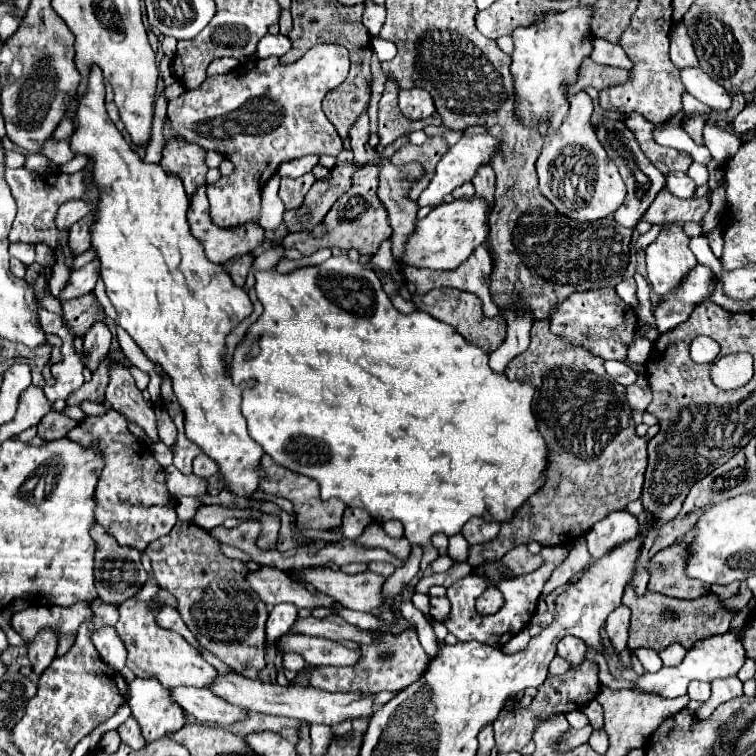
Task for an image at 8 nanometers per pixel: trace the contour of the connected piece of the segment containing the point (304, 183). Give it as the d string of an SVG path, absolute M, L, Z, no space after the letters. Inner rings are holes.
M309 172L301 178L281 178L281 188L279 188L279 198L285 204L285 210L291 208L299 208L305 194L309 192L309 188L317 182L317 178Z

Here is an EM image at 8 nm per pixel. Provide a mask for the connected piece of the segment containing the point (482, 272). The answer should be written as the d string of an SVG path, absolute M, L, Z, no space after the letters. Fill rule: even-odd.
M479 246L467 258L467 264L455 268L455 272L431 272L425 268L407 268L407 282L417 286L419 294L427 294L433 288L457 288L477 294L483 300L485 316L497 316L499 306L495 304L489 292L489 274L493 270L493 262L489 252Z

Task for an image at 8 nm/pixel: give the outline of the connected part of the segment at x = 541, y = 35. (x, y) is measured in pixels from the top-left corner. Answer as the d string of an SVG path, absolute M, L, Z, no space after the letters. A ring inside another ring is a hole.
M571 8L567 12L555 12L543 16L539 24L517 28L513 32L513 64L511 74L515 78L515 98L517 98L517 116L529 124L537 126L539 120L545 120L551 128L559 128L567 116L567 98L565 92L569 84L575 82L579 64L589 58L593 36L589 32L591 12L587 8Z

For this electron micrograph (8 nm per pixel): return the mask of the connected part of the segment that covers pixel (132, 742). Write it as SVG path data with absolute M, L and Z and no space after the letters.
M129 716L129 718L127 718L127 722L119 726L119 730L117 730L117 732L119 732L121 740L123 740L127 746L131 746L133 750L141 750L141 748L145 748L145 746L147 746L145 738L141 736L139 722L137 722L133 716Z

